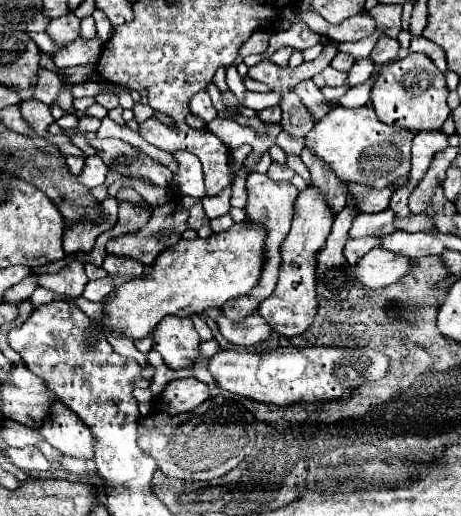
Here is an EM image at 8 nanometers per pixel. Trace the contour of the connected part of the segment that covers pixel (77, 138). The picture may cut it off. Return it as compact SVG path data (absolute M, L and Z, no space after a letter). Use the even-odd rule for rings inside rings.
M77 134L77 135L73 135L73 136L69 136L71 142L77 146L78 148L80 148L86 155L88 156L93 156L93 155L97 155L98 151L93 148L88 140L82 136L81 134Z

